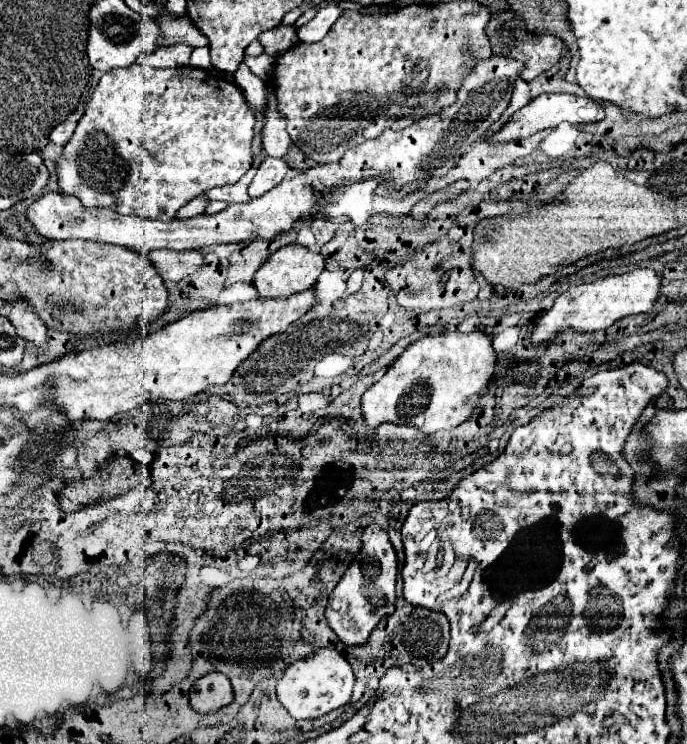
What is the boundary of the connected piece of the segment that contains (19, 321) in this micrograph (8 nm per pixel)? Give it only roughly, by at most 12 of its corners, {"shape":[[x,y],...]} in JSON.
{"shape":[[24,297],[8,301],[8,321],[32,345],[46,347],[46,325]]}

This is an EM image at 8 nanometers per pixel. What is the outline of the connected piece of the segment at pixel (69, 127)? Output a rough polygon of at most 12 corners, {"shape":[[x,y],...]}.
{"shape":[[84,107],[54,127],[50,141],[64,147],[84,115]]}

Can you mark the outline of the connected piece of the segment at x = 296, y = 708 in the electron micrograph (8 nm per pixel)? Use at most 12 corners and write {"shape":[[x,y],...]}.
{"shape":[[324,647],[288,665],[276,683],[290,717],[348,705],[354,673]]}

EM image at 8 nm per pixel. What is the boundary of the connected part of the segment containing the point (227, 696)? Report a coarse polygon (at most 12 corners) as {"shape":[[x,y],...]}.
{"shape":[[220,671],[200,677],[190,705],[200,713],[232,701],[232,685]]}

